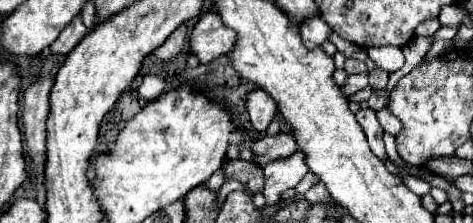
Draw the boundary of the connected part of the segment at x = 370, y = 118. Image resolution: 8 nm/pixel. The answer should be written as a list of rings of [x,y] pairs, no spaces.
[[[362,108],[362,110],[356,114],[356,118],[358,118],[358,122],[360,122],[360,126],[362,126],[368,142],[370,142],[372,152],[374,152],[380,160],[386,160],[386,150],[384,150],[384,142],[382,142],[384,130],[382,130],[378,118],[376,118],[376,112],[374,112],[372,108]]]

